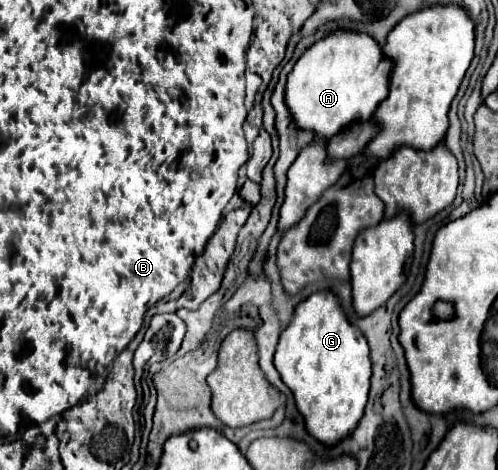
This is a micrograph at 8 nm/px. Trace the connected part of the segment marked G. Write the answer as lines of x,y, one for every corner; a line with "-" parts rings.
315,293
297,305
291,323
287,325
287,329
281,331
275,351
275,367
281,375
281,381
291,389
297,409
305,419
305,429
315,441
325,447
333,447
343,437
349,437
355,431
369,399
369,347
363,333
347,321
339,307
339,301
331,293

